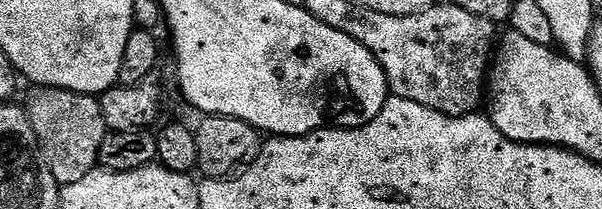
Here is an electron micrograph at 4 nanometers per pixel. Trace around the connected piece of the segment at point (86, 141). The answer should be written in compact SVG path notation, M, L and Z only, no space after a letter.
M36 87L25 109L47 166L60 187L83 180L98 167L101 144L109 136L102 103L94 96L55 89Z

